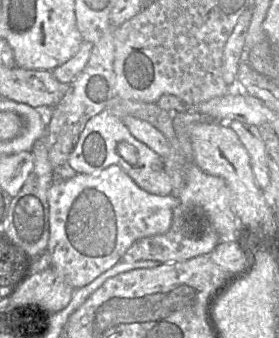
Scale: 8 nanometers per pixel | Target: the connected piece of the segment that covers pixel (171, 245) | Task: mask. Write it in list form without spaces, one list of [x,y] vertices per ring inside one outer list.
[[[179,203],[173,212],[172,223],[166,233],[137,240],[120,261],[152,260],[160,263],[175,263],[196,256],[209,256],[218,243],[219,236],[205,210],[194,203]]]

